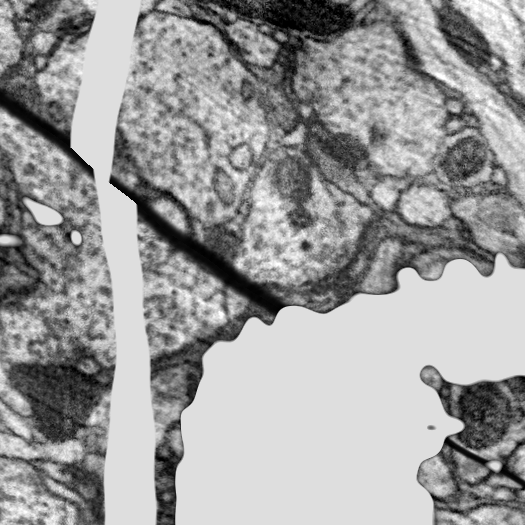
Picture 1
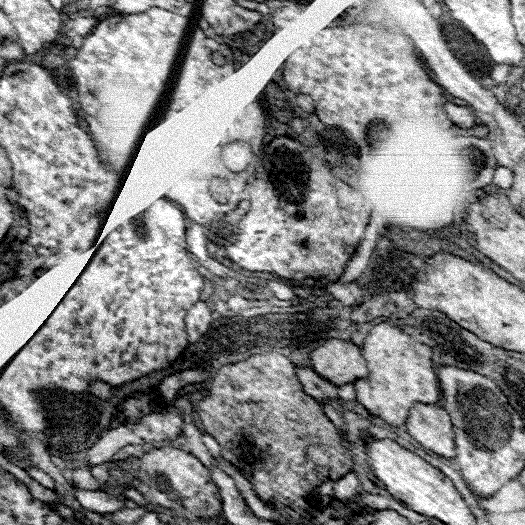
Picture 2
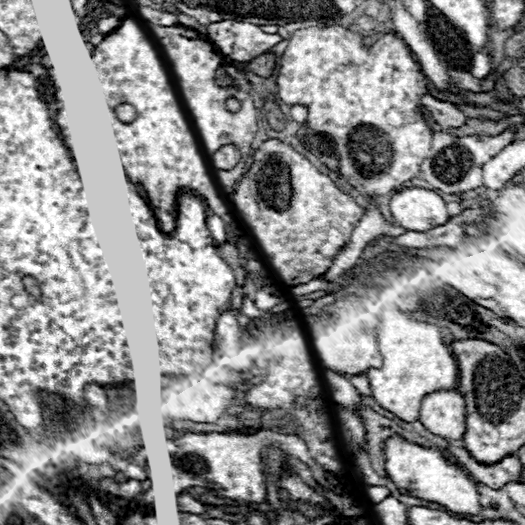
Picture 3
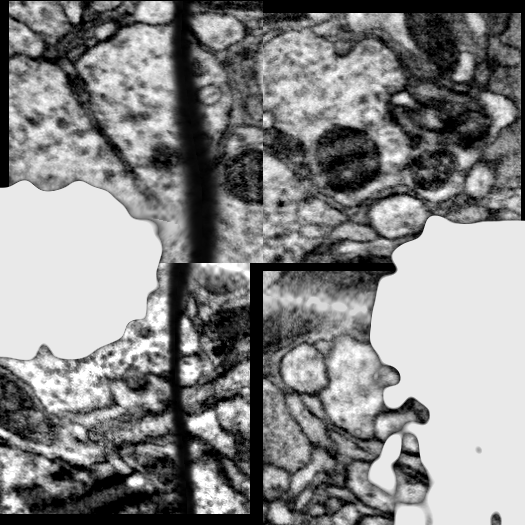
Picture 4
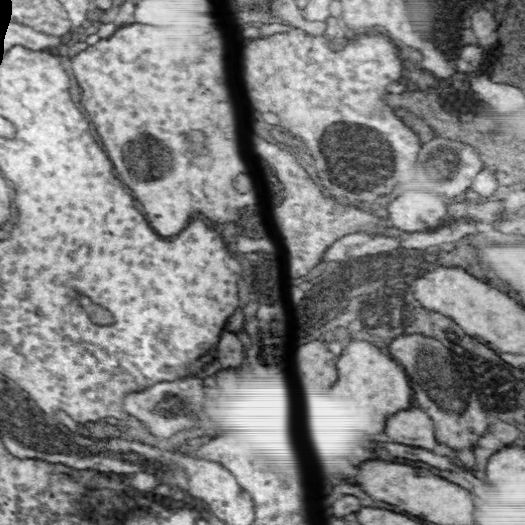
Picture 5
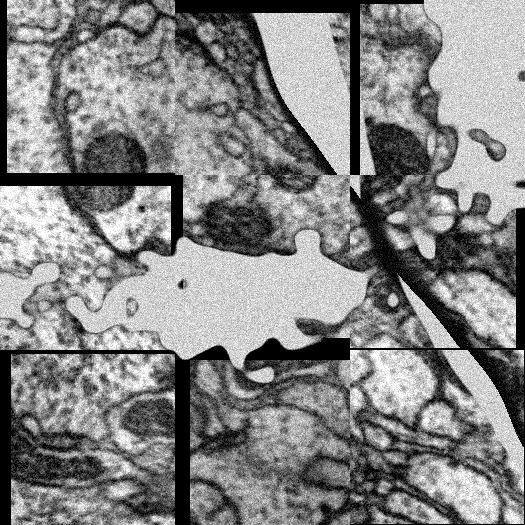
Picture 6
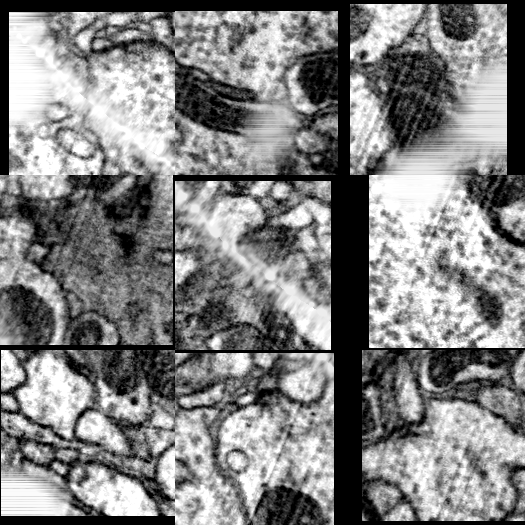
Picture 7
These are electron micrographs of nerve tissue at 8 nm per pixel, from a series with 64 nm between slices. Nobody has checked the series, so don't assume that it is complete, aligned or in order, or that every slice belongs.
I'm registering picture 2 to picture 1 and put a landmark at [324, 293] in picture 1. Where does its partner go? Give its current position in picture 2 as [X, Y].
[323, 291]

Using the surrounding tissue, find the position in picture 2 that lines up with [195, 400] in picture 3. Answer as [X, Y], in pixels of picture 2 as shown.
[158, 422]

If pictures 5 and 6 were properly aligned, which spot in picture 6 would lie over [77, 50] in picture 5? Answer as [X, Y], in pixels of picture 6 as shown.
[67, 47]

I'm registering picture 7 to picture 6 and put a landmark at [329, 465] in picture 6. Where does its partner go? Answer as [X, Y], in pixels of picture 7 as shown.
[503, 464]

